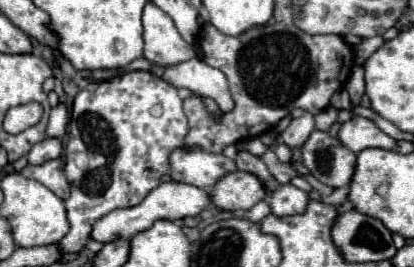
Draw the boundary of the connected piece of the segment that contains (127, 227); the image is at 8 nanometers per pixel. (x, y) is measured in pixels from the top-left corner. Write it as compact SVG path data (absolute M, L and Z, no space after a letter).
M169 181L169 183L161 183L157 189L153 189L143 201L141 205L135 205L133 209L115 209L113 213L101 217L101 221L97 221L97 225L93 225L93 237L95 241L101 243L109 243L115 239L131 239L133 235L149 229L149 225L153 225L155 219L169 219L169 221L177 221L183 217L195 217L199 215L207 205L209 205L209 195L205 193L205 189L197 189L195 185L187 185L187 183L177 183L177 181Z

